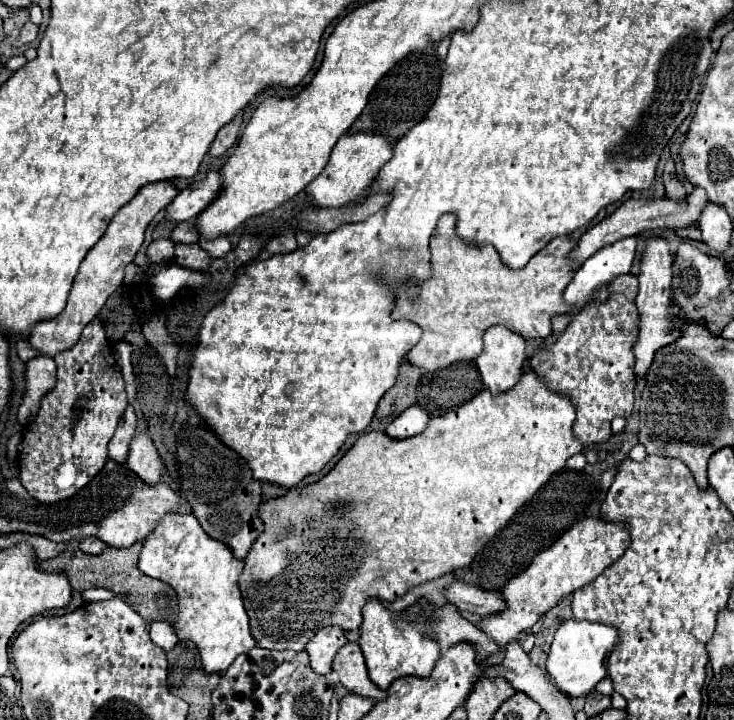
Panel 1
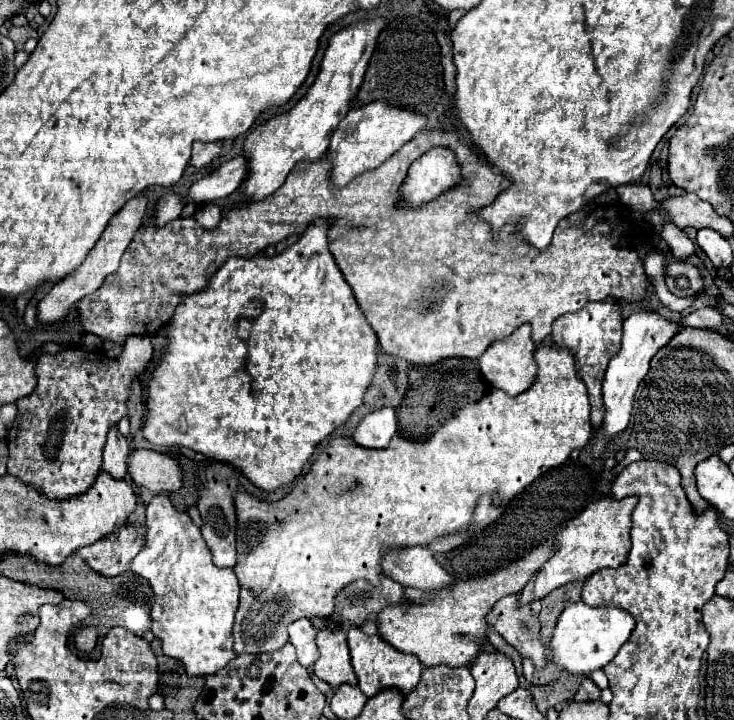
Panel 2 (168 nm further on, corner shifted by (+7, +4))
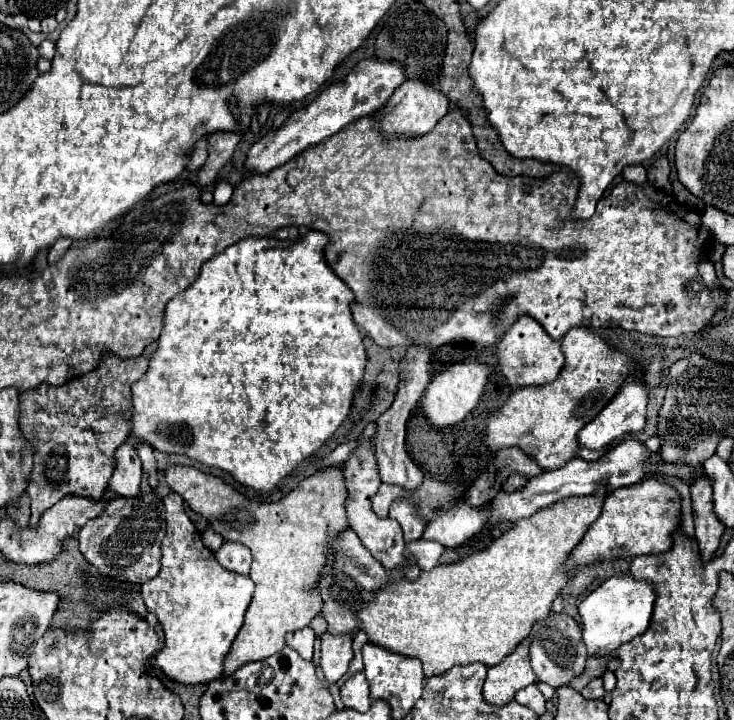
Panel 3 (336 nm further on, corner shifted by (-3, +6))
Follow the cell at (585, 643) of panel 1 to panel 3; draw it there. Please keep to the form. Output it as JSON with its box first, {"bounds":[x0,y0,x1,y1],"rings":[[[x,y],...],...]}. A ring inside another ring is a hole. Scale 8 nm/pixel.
{"bounds":[578,575,654,657],"rings":[[[620,575],[604,581],[578,607],[582,641],[588,649],[588,657],[610,655],[620,645],[642,635],[648,629],[652,607],[654,607],[654,591],[650,585],[646,585],[646,581],[636,581],[630,575]]]}

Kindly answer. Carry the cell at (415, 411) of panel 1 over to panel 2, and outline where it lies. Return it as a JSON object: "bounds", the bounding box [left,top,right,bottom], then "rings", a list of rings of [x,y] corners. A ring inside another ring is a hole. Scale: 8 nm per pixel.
{"bounds":[352,407,398,449],"rings":[[[386,407],[368,413],[356,427],[352,441],[356,445],[366,447],[366,449],[380,449],[390,443],[390,439],[398,433],[398,419],[396,419],[396,409]]]}

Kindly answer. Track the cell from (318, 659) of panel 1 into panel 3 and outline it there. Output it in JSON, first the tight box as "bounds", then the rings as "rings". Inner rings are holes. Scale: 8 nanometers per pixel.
{"bounds":[286,627,316,661],"rings":[[[304,627],[304,629],[298,629],[298,631],[286,635],[286,645],[296,649],[302,655],[302,659],[306,659],[306,661],[312,661],[314,641],[316,641],[316,635],[314,635],[312,627]]]}

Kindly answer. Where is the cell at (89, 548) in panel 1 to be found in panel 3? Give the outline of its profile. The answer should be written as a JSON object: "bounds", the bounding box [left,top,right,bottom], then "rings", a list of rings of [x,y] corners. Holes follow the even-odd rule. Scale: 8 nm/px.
{"bounds":[78,493,164,583],"rings":[[[154,493],[144,497],[114,497],[102,517],[94,519],[94,523],[88,523],[78,533],[80,553],[106,577],[128,583],[146,583],[160,571],[160,541],[164,529],[164,503]]]}

